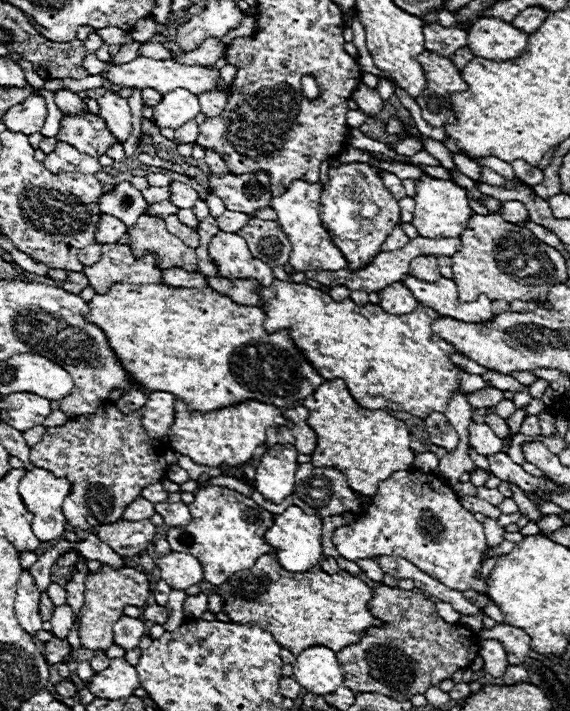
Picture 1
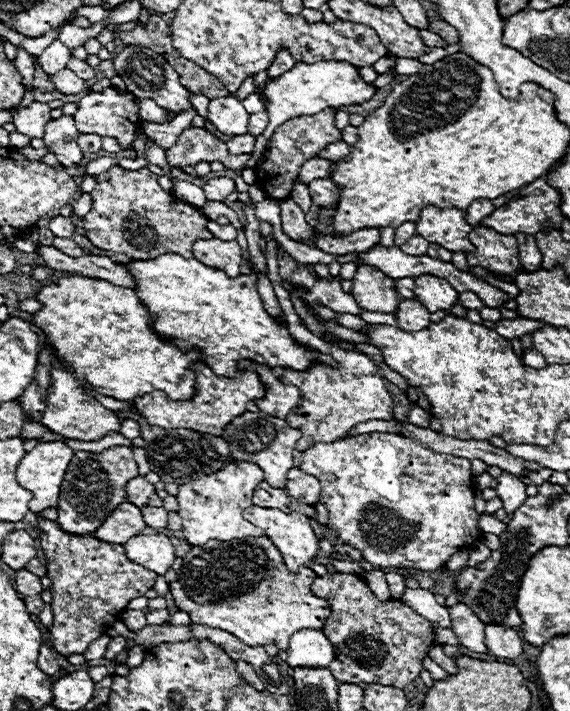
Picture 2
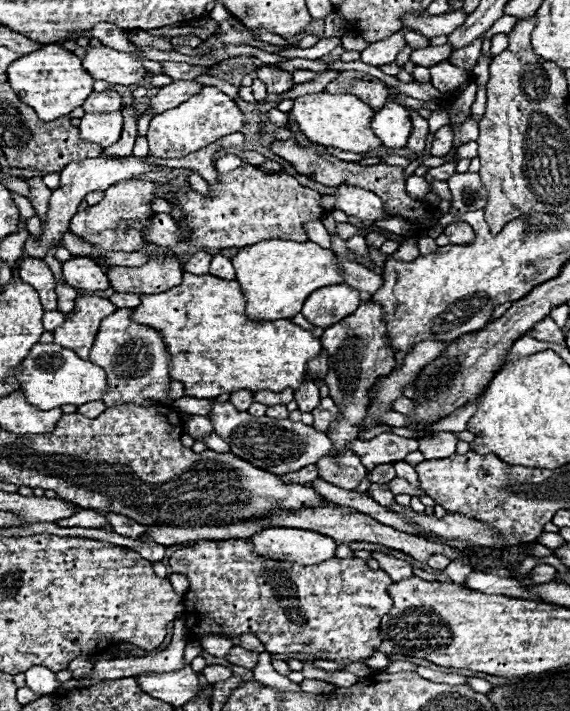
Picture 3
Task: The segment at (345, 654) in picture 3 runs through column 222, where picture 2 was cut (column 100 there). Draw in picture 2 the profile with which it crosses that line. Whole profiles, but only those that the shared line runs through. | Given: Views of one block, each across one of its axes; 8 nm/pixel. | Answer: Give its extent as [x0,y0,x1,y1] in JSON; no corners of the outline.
[38,516,158,656]

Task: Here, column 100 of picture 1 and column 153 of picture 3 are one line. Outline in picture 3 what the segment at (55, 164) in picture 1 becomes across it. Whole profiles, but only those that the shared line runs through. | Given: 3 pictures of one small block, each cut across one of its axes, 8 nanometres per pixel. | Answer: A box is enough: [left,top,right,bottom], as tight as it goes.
[24,156,156,260]

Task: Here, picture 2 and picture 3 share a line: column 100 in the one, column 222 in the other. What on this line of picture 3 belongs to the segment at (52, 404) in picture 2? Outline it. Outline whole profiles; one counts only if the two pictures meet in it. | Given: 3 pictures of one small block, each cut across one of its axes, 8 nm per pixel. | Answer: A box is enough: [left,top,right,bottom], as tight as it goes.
[210,400,332,476]

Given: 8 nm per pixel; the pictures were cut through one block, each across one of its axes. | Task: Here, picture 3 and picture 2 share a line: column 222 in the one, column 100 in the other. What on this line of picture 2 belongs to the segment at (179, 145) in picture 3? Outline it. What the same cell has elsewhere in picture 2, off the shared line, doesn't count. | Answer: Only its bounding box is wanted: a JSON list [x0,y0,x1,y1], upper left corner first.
[76,88,138,148]

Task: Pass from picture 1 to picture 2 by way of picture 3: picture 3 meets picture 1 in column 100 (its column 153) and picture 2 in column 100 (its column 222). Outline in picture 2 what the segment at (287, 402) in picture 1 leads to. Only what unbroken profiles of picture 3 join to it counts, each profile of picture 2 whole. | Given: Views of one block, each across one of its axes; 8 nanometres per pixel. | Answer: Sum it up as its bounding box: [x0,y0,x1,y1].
[32,276,200,402]

